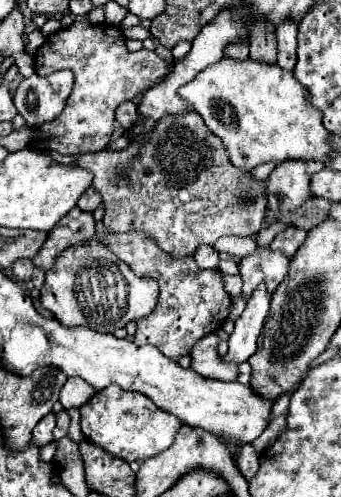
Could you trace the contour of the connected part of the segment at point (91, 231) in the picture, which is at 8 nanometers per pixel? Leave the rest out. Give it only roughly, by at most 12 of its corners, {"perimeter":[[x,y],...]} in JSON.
{"perimeter":[[74,207],[34,257],[52,267],[58,253],[96,237],[92,213]]}

